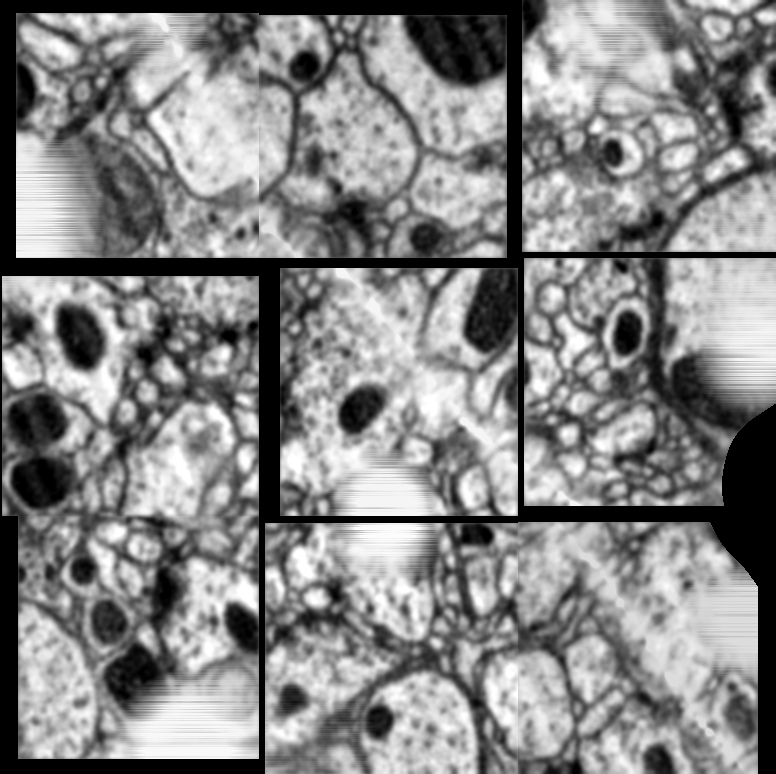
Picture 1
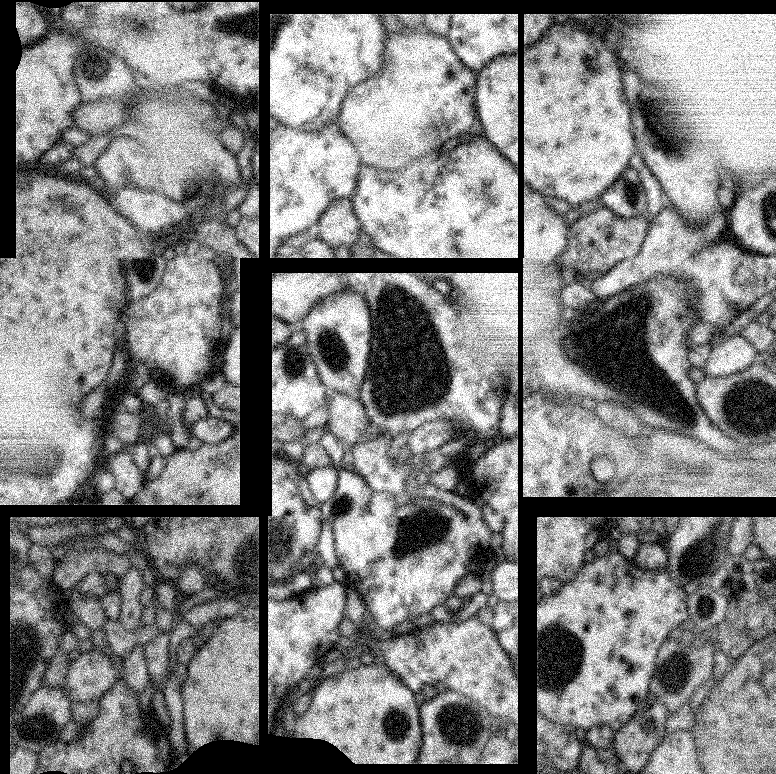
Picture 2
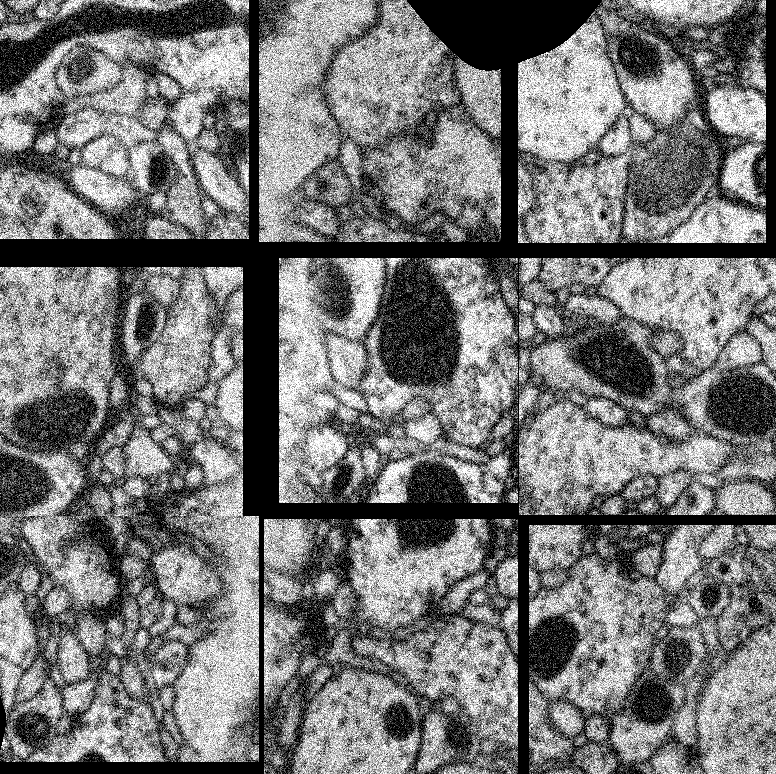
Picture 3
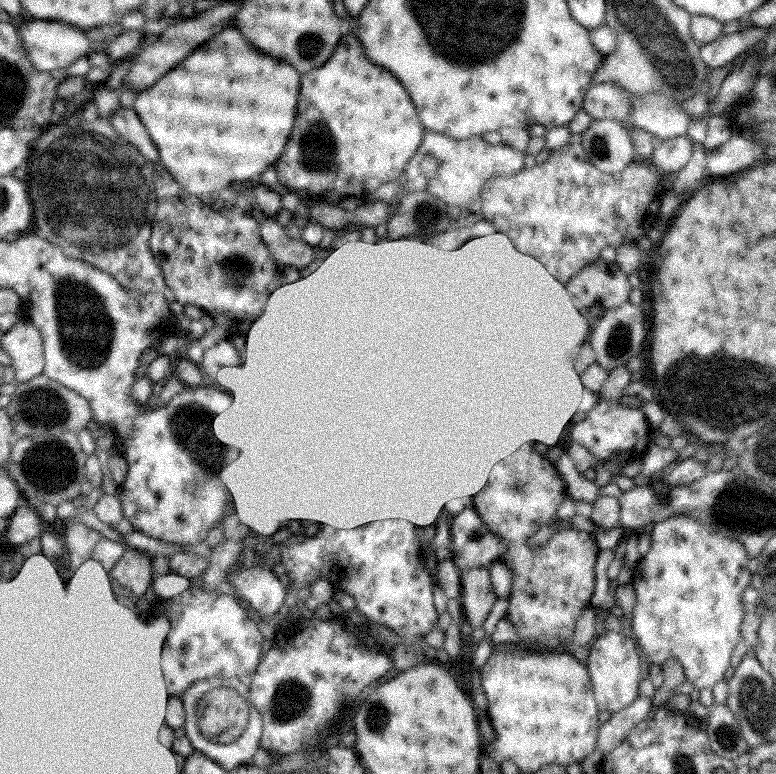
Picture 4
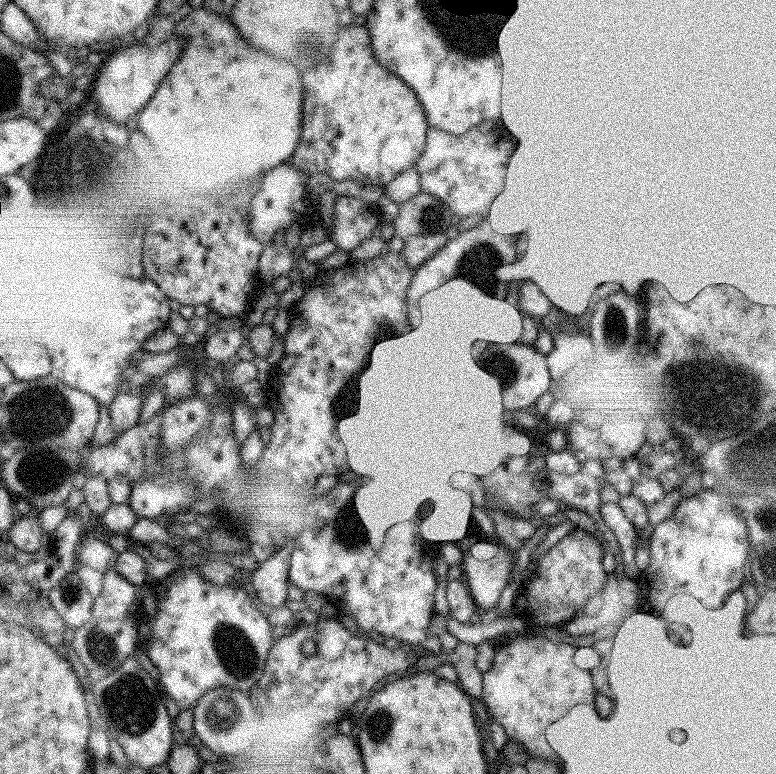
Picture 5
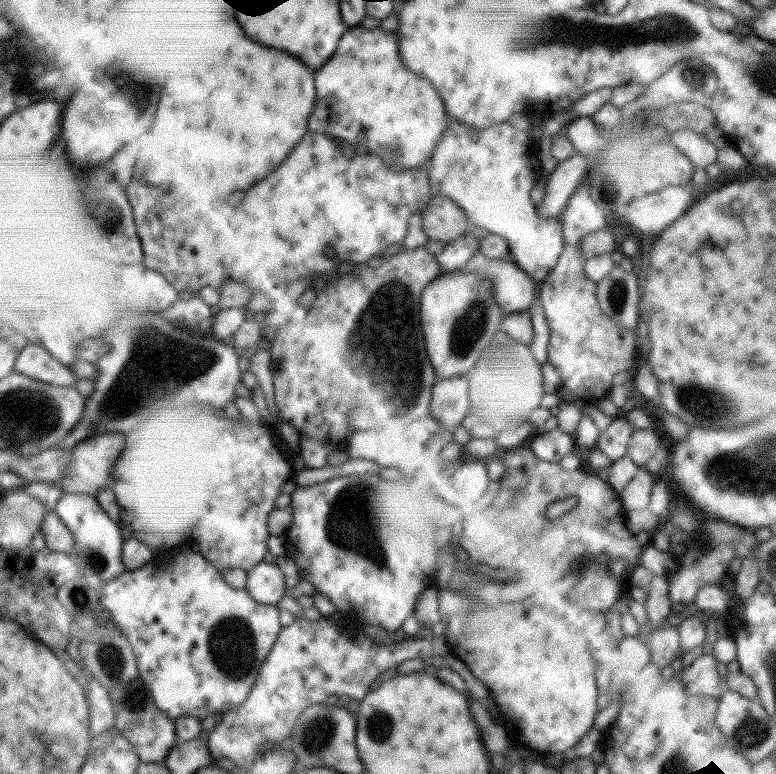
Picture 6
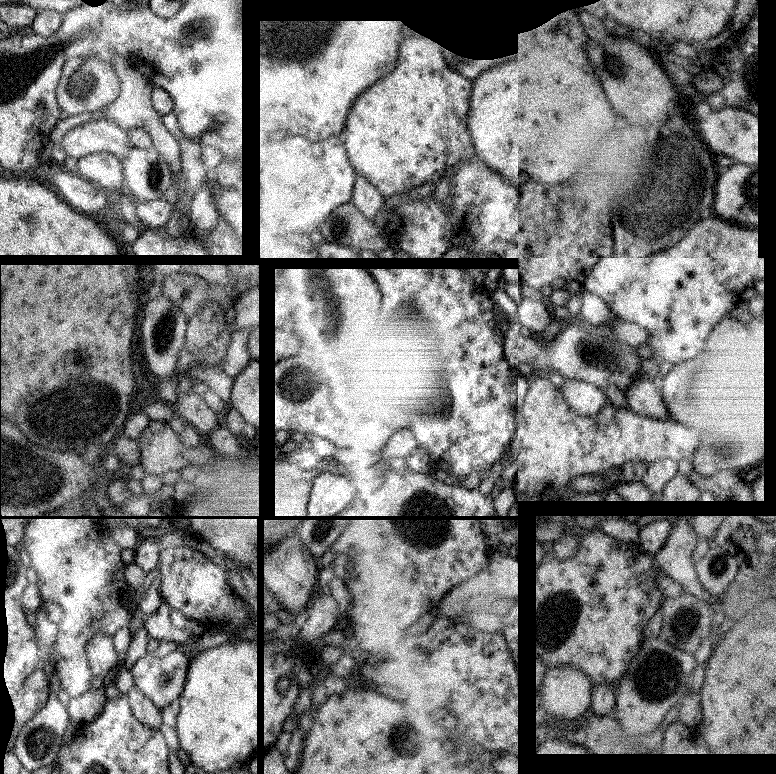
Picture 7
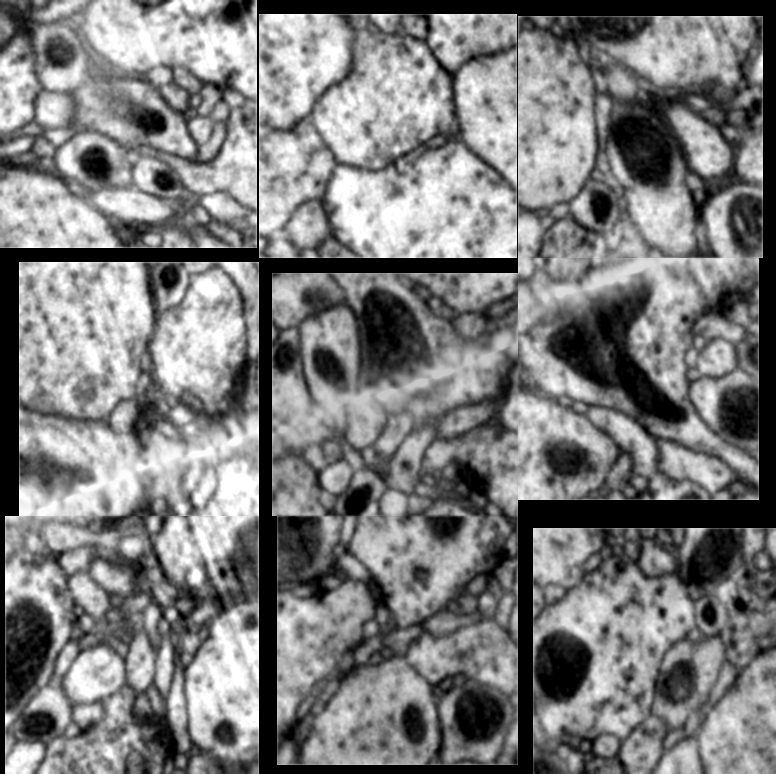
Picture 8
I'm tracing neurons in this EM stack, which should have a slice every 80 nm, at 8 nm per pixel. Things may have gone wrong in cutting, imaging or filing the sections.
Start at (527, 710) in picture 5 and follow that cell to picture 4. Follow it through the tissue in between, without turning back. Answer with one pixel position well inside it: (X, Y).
(543, 712)

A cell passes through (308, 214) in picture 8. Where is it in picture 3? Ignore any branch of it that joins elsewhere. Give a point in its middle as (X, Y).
(330, 186)

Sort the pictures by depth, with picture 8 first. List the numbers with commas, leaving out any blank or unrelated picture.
8, 2, 6, 3, 7, 5, 1, 4

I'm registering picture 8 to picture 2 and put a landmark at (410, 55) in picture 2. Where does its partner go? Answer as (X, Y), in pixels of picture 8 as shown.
(388, 58)

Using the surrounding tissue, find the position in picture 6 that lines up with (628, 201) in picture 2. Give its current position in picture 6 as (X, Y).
(149, 180)

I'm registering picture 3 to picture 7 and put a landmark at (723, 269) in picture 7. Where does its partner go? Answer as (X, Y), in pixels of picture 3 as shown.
(740, 280)

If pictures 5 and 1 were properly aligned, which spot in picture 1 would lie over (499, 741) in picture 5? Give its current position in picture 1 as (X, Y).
(499, 740)

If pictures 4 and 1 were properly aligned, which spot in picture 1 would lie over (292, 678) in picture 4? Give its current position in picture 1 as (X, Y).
(292, 677)

